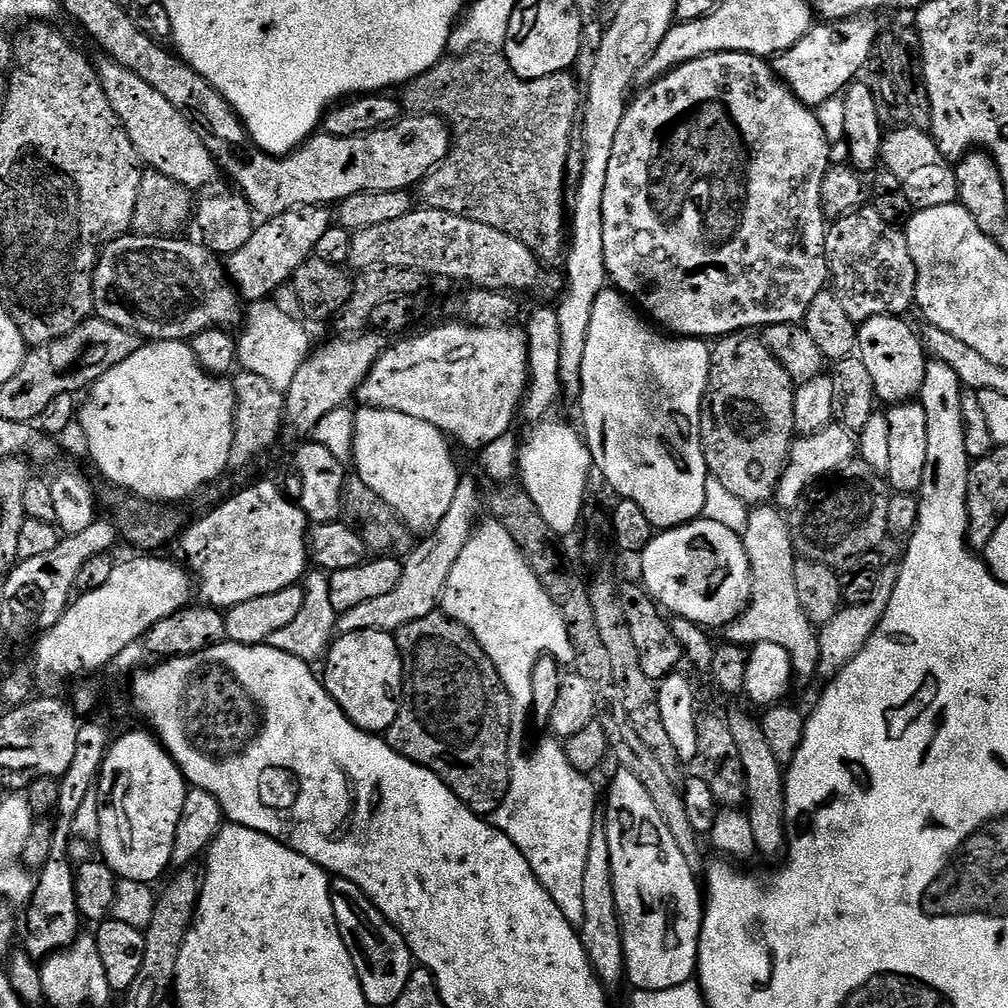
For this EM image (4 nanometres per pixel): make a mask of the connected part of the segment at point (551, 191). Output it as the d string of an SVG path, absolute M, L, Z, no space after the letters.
M477 50L467 52L465 56L452 56L439 60L429 72L422 74L411 84L403 89L402 103L409 113L423 114L426 116L438 116L447 122L452 133L452 148L448 156L425 180L418 185L418 196L425 205L438 210L446 210L450 214L458 214L462 218L470 218L474 222L482 222L486 226L494 226L522 242L534 255L539 256L541 261L561 259L566 248L566 210L564 214L564 184L568 177L568 154L574 146L572 130L577 129L578 115L582 110L582 88L577 83L571 71L559 72L546 78L537 80L524 80L510 66L510 62L500 50Z

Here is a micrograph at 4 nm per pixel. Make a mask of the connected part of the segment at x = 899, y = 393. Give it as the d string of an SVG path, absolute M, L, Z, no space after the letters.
M879 316L863 321L858 328L858 355L862 362L866 362L866 370L874 382L877 401L884 403L885 400L885 405L888 406L915 401L922 390L922 382L926 382L930 356L925 349L921 333L915 332L906 321L907 319L898 316Z

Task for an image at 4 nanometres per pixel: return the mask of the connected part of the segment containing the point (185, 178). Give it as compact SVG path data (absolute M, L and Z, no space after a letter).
M111 62L99 65L98 75L102 90L106 90L106 98L110 98L110 106L114 106L114 114L118 114L130 142L134 142L134 150L138 150L141 161L151 171L166 174L166 178L174 178L174 182L190 190L212 186L207 184L214 183L218 177L216 159L210 150L206 150L194 126L190 126L190 122L186 122L186 118L182 118L182 114L154 90L154 86L142 82L142 78L126 70L126 66Z

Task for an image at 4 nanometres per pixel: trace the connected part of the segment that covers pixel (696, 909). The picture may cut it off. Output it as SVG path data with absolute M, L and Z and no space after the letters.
M623 770L617 771L617 776L613 778L612 785L608 788L608 841L610 842L610 866L612 867L612 877L614 878L614 894L616 895L616 909L620 915L620 929L624 935L624 966L626 969L627 983L632 983L633 989L642 992L657 992L658 990L670 990L674 986L682 986L689 983L697 975L698 961L700 959L700 931L704 921L704 900L702 899L702 888L696 885L694 865L678 850L678 842L674 842L674 834L670 834L670 826L662 818L658 806L654 806L654 798L646 794L646 786L634 778L634 774Z

